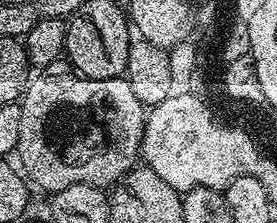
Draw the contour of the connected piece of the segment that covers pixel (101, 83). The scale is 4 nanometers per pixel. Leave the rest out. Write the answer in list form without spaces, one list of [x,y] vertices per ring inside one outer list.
[[[59,61],[41,68],[27,82],[20,106],[20,141],[16,159],[19,159],[17,162],[25,178],[35,188],[43,187],[47,193],[63,191],[72,185],[92,185],[106,189],[133,171],[139,162],[146,137],[148,111],[143,107],[140,97],[132,93],[132,85],[125,77],[89,79],[78,74],[69,62]]]

